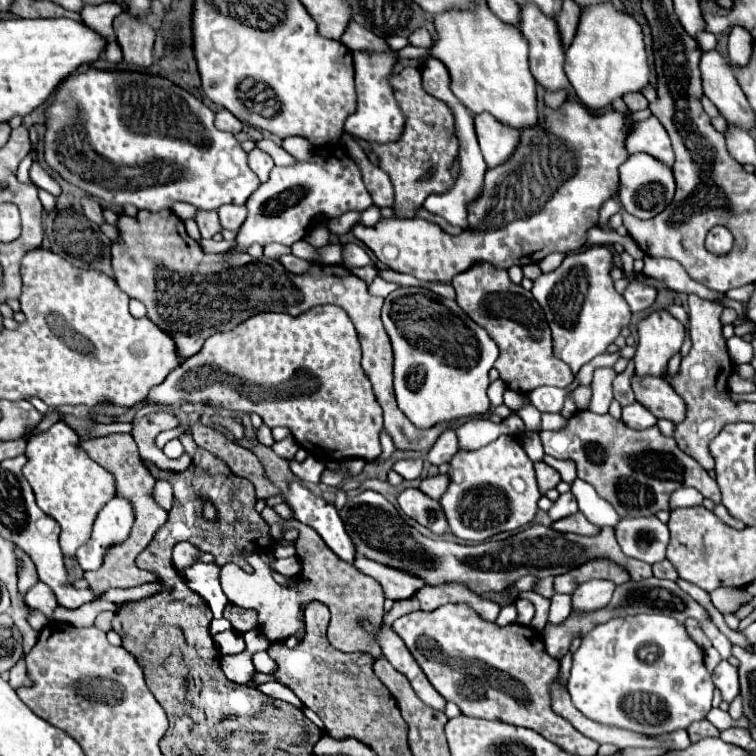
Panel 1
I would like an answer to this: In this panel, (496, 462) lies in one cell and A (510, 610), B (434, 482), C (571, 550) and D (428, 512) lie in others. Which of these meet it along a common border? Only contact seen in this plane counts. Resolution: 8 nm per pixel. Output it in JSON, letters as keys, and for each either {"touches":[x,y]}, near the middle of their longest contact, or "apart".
{"A":"apart","B":{"touches":[447,487]},"C":{"touches":[522,527]},"D":{"touches":[444,515]}}

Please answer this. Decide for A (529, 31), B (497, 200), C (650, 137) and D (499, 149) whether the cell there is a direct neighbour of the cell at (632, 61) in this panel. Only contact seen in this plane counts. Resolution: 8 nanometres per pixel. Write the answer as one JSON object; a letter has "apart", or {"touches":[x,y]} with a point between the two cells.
{"A":{"touches":[567,77]},"B":{"touches":[589,109]},"C":"apart","D":"apart"}

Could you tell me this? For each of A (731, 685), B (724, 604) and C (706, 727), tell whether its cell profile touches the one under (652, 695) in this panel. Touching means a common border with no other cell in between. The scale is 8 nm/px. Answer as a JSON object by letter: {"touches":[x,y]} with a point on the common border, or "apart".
{"A":{"touches":[712,680]},"B":"apart","C":{"touches":[694,722]}}

